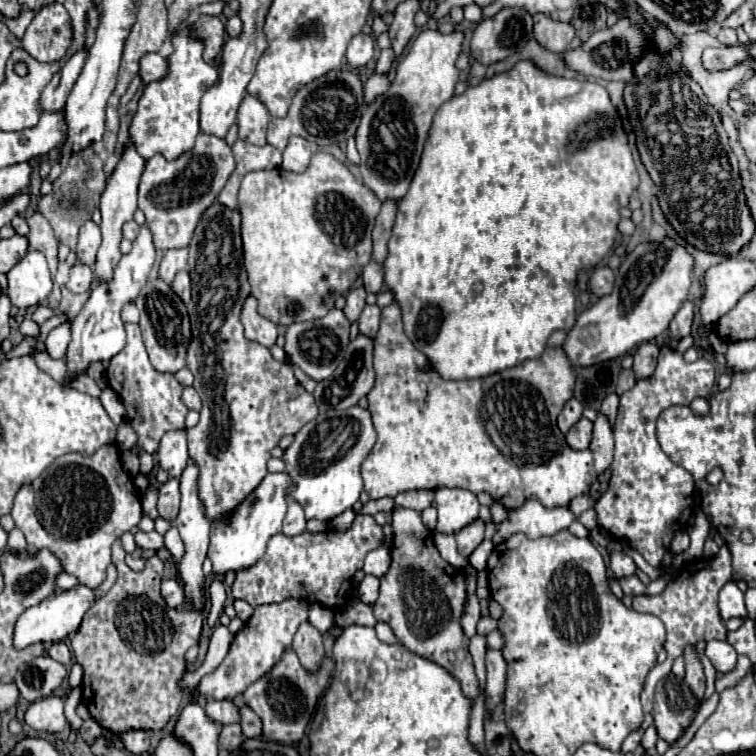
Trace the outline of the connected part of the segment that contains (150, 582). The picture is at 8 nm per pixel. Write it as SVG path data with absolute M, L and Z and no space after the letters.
M121 539L113 543L113 563L119 571L117 583L103 595L93 609L85 615L85 625L71 637L71 649L75 661L83 667L83 705L89 709L93 719L111 733L123 733L129 729L153 729L159 731L167 725L167 721L177 715L181 703L181 687L179 681L187 673L185 653L191 645L199 641L203 617L201 613L193 613L189 609L179 611L171 609L161 593L161 577L163 577L163 561L159 557L149 557L147 565L141 573L131 571L125 563L126 553Z

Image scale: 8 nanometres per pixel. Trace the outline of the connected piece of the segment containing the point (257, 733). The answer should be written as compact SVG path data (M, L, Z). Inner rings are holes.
M247 705L241 707L241 727L243 727L243 733L247 739L257 739L263 735L261 719Z

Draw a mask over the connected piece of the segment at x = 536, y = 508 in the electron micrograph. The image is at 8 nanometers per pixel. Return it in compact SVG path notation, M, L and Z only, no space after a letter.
M527 499L519 509L511 509L507 519L499 523L493 543L505 541L513 533L531 535L531 539L555 535L561 529L567 529L575 521L575 515L567 507L543 507L537 499Z

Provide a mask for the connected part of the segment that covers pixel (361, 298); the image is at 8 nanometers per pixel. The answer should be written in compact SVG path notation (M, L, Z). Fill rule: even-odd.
M361 285L361 287L355 287L355 289L351 289L349 293L347 293L347 305L345 305L345 315L347 315L347 319L353 323L353 321L357 321L359 319L359 315L361 315L361 311L363 311L363 307L365 307L365 297L367 297L367 291L365 291L365 287Z

